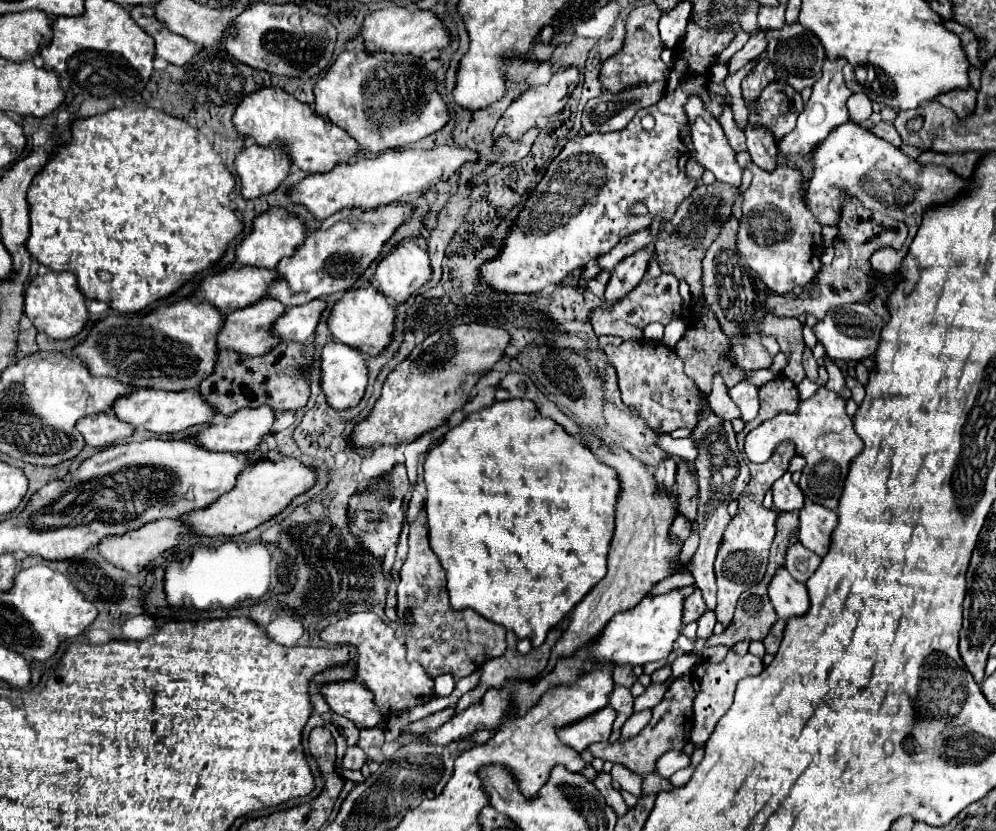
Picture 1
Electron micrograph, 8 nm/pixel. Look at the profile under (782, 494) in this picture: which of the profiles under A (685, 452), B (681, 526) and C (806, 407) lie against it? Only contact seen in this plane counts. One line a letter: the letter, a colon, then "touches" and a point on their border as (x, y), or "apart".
A: apart
B: apart
C: touches (803, 492)

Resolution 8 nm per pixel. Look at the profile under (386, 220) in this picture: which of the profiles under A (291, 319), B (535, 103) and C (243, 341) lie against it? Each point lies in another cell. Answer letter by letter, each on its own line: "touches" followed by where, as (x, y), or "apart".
A: touches (307, 302)
B: apart
C: touches (277, 300)

